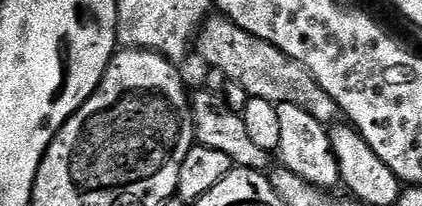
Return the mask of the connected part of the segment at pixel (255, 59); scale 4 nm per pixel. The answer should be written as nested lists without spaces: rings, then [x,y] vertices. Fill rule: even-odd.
[[[225,17],[207,18],[196,35],[196,51],[210,67],[223,71],[230,79],[242,79],[242,87],[251,99],[263,99],[273,103],[300,105],[304,113],[312,113],[316,121],[323,125],[334,125],[339,122],[340,112],[336,101],[320,89],[316,77],[304,69],[295,59],[289,59],[284,52],[276,49],[268,41],[240,29]]]

